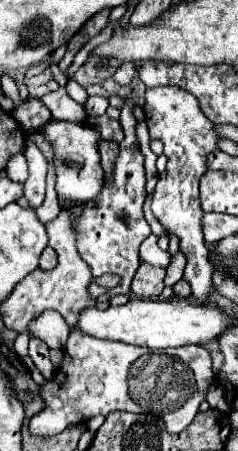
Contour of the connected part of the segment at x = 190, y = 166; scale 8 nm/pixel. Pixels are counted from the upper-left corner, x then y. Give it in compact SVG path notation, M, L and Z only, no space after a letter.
M155 87L147 89L147 103L145 103L145 121L149 127L151 139L159 139L165 143L165 157L167 169L165 179L157 181L151 209L157 221L163 225L167 233L175 233L181 239L181 251L187 257L187 267L183 279L191 285L193 297L203 305L213 305L209 301L213 287L211 275L213 265L209 263L209 251L201 231L201 203L199 203L199 179L207 171L207 155L217 149L219 135L213 131L213 123L205 119L203 111L199 109L197 98L185 89L179 87Z

